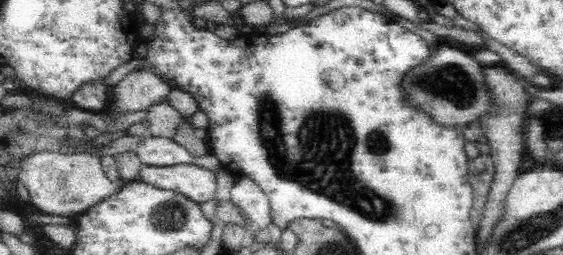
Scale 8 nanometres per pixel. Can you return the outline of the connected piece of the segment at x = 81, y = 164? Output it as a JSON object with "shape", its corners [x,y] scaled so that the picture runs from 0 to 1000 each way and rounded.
{"shape":[[[107,592],[64,596],[36,639],[34,710],[52,749],[62,831],[121,847],[149,827],[169,796],[194,776],[222,729],[222,702],[194,706],[171,596],[112,600]]]}

